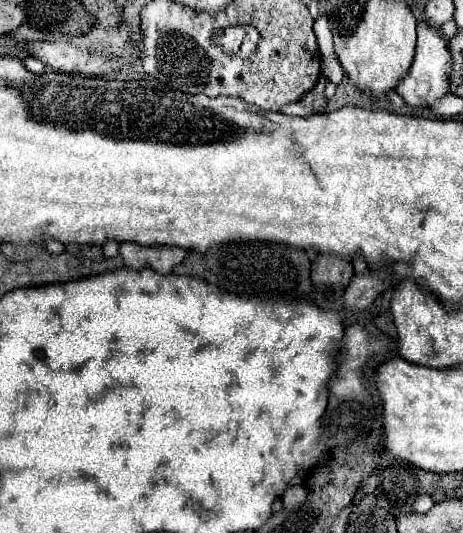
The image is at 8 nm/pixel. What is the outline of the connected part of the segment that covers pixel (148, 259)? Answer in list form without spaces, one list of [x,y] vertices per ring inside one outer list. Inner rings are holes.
[[[121,243],[119,251],[121,251],[121,257],[127,267],[131,267],[131,269],[151,267],[159,273],[171,273],[173,267],[179,265],[185,257],[185,249],[167,247],[167,245],[143,247],[139,243]]]

